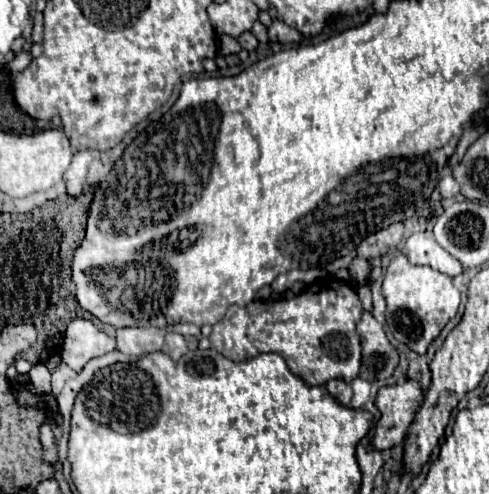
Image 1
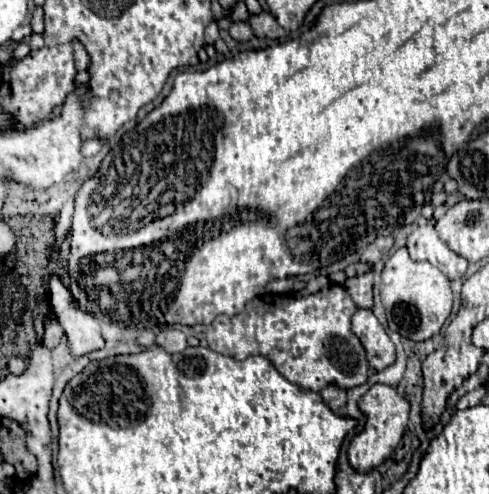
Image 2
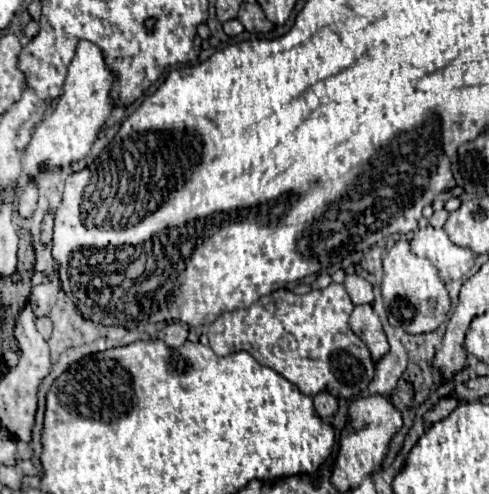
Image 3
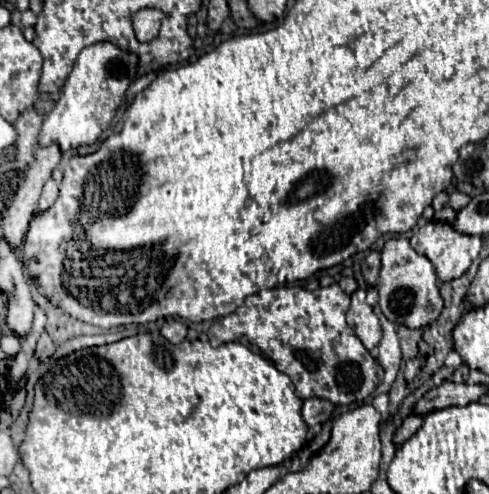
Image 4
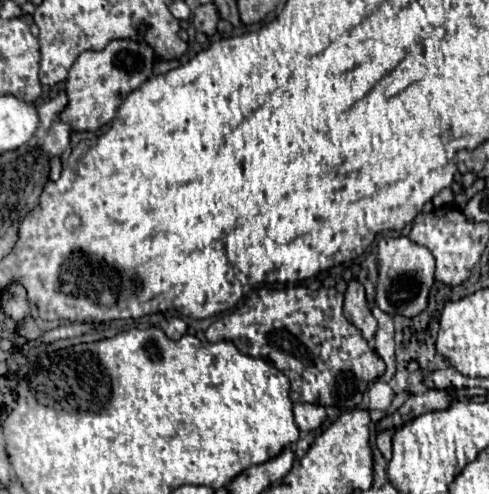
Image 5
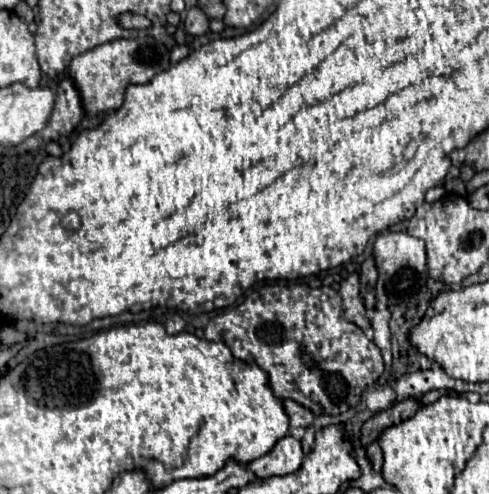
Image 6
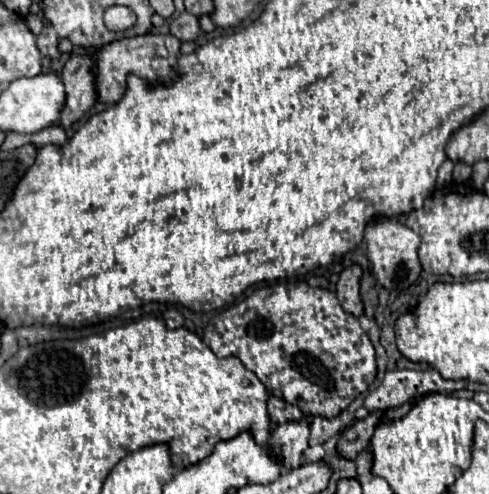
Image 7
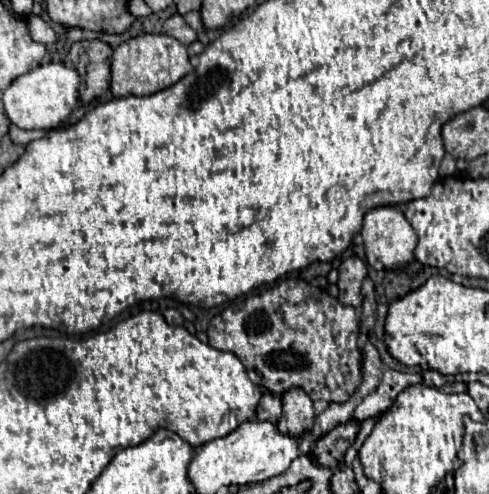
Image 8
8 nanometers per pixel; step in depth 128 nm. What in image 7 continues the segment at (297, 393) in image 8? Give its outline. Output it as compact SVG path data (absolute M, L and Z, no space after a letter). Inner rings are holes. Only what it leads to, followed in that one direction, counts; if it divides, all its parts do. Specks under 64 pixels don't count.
M306 416L300 420L290 420L288 424L280 424L268 444L276 452L276 456L282 458L284 466L298 468L306 462L304 450L308 448L308 436L310 436L310 422Z

